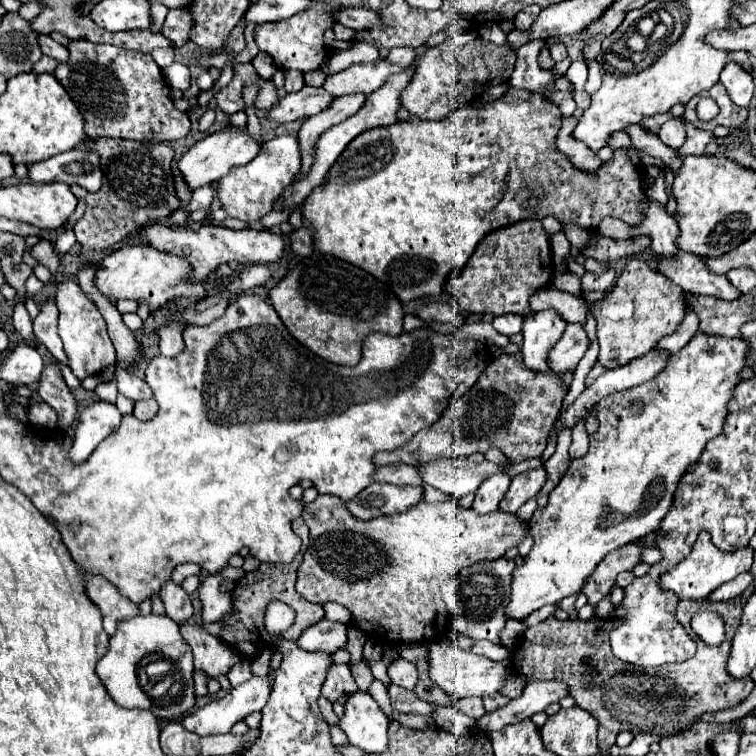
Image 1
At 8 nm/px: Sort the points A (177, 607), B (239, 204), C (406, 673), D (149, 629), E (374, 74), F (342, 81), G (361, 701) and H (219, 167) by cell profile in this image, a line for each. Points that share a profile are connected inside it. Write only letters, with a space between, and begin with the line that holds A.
A
B
C
D
E F
G
H

